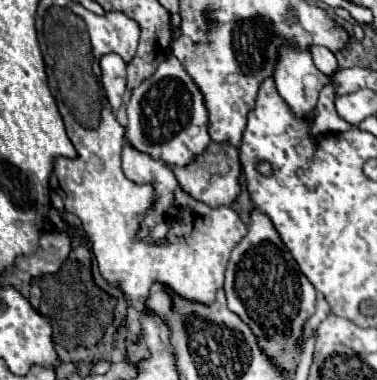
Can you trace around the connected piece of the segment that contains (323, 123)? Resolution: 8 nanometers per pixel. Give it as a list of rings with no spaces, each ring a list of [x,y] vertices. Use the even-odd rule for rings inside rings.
[[[326,85],[320,91],[320,99],[316,105],[316,119],[312,125],[312,135],[320,135],[320,133],[330,133],[330,131],[348,131],[350,125],[346,121],[342,121],[334,109],[334,85]]]

